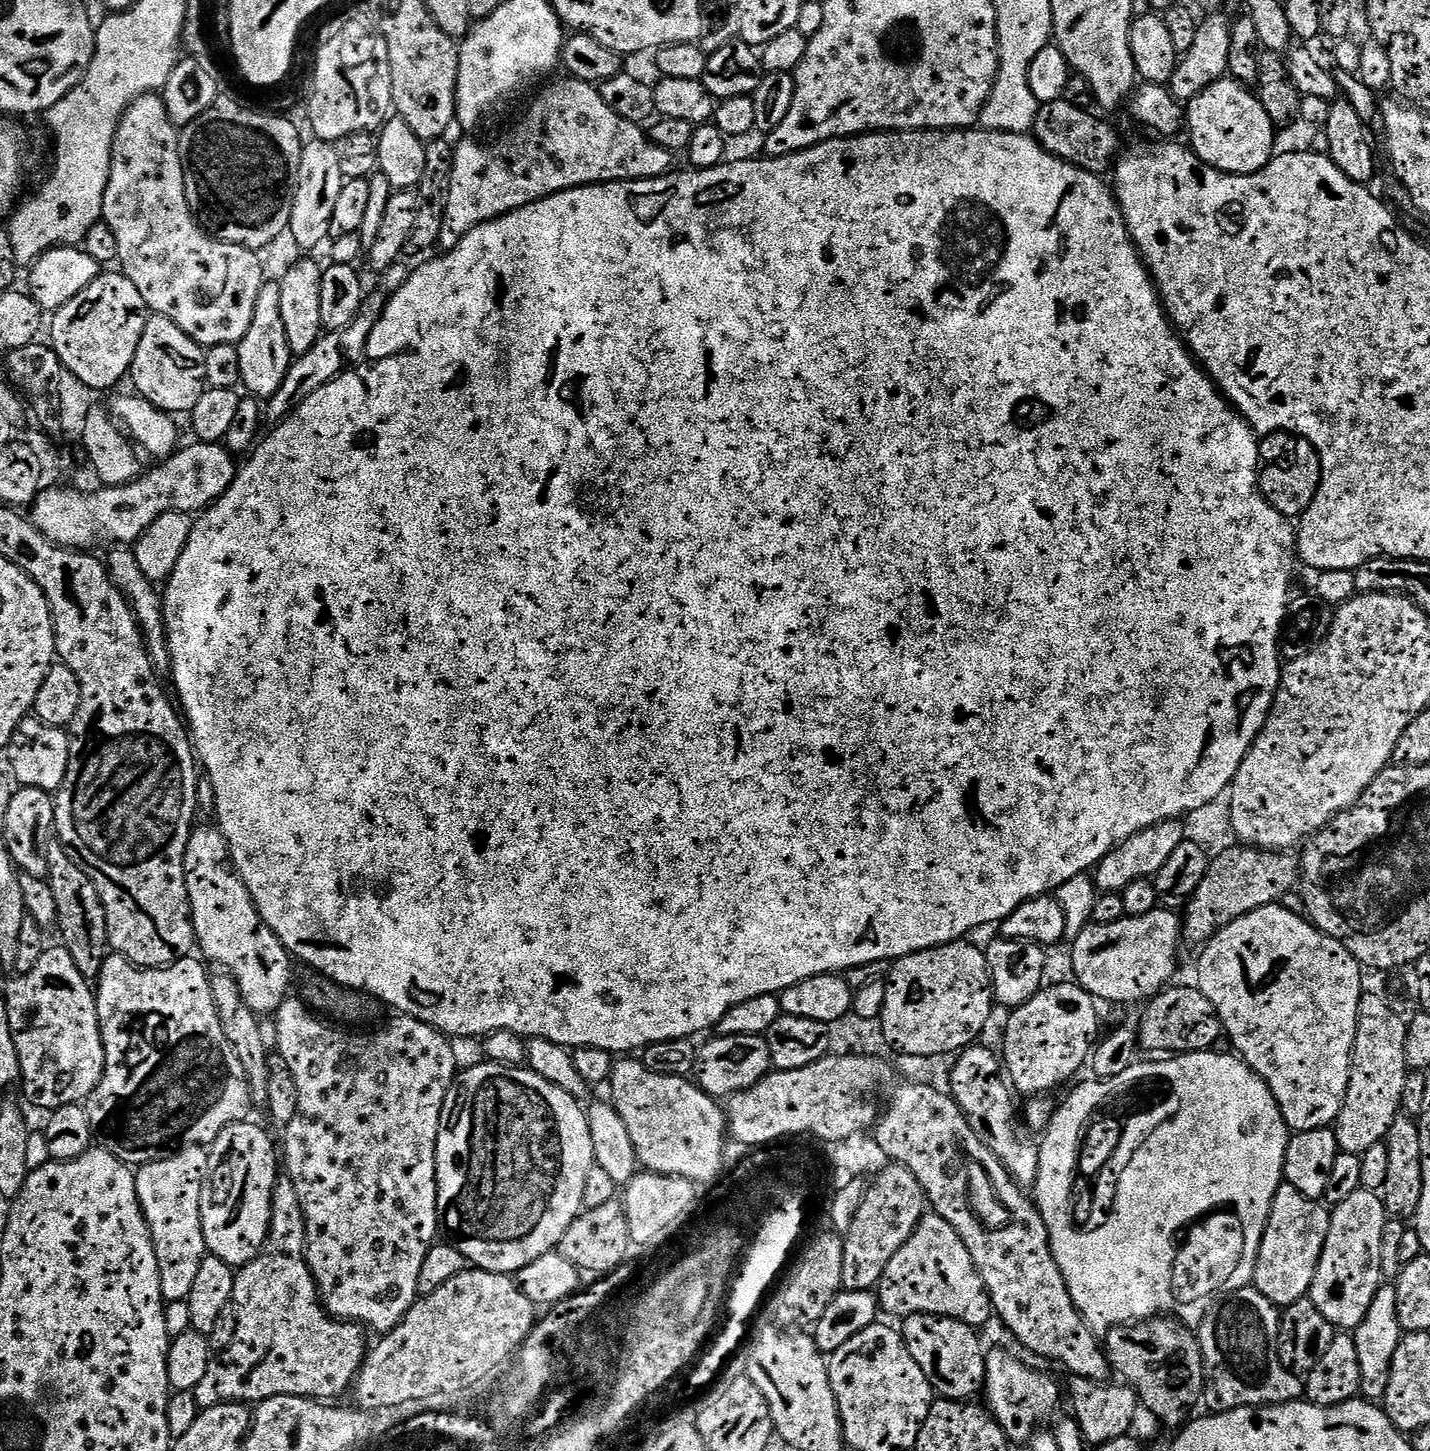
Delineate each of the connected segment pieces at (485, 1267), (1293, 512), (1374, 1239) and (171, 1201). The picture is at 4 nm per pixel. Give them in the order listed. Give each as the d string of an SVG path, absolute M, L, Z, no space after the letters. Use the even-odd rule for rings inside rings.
M520 1066L520 1074L516 1074L516 1078L520 1082L522 1082L522 1078L530 1078L532 1084L542 1094L546 1094L548 1102L554 1108L554 1114L556 1114L556 1120L558 1120L558 1126L560 1126L560 1136L562 1136L562 1142L564 1142L564 1176L560 1180L560 1188L558 1188L558 1194L556 1194L556 1198L550 1206L550 1212L544 1216L544 1222L540 1224L540 1228L534 1232L532 1238L506 1246L506 1252L494 1252L494 1246L490 1246L490 1244L460 1242L456 1249L464 1255L465 1261L469 1265L475 1266L481 1272L515 1274L521 1272L526 1266L530 1266L530 1262L545 1256L546 1253L557 1251L566 1230L570 1230L570 1226L579 1218L582 1209L585 1207L584 1191L586 1190L589 1171L596 1166L596 1155L594 1154L594 1142L590 1138L588 1114L582 1104L580 1108L579 1103L581 1101L570 1095L566 1090L546 1082L546 1078L542 1078L527 1066Z
M1218 386L1216 397L1220 398L1220 404L1224 404L1228 412L1232 412L1232 416L1236 416L1236 420L1240 420L1240 424L1244 424L1244 428L1248 428L1248 436L1254 438L1252 444L1256 444L1258 458L1256 468L1252 468L1252 481L1262 494L1262 498L1266 498L1266 502L1270 502L1270 506L1274 506L1274 510L1278 510L1278 514L1282 514L1287 520L1295 521L1296 516L1303 517L1312 507L1318 494L1318 486L1324 477L1324 467L1320 465L1321 456L1307 442L1300 442L1296 448L1297 441L1278 426L1265 428L1246 406L1235 403L1234 398L1230 398L1230 394Z
M1357 1190L1331 1209L1330 1230L1314 1274L1310 1298L1324 1317L1340 1330L1354 1330L1366 1318L1374 1294L1384 1282L1384 1201L1375 1191Z
M172 1156L157 1164L148 1164L136 1172L136 1193L140 1209L152 1231L156 1243L160 1285L165 1301L187 1301L186 1290L194 1290L194 1278L198 1278L198 1266L202 1266L206 1255L204 1231L200 1221L200 1195L206 1187L202 1178L194 1178L198 1171L184 1156Z

